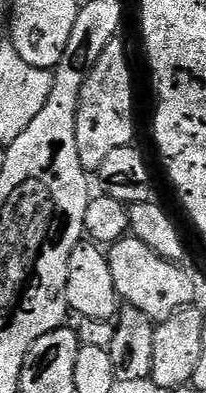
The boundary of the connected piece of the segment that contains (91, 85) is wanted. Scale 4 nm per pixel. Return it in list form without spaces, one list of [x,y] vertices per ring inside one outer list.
[[[115,38],[108,42],[108,46],[104,46],[104,54],[100,54],[100,58],[96,62],[96,66],[92,66],[92,70],[86,74],[84,82],[84,90],[80,90],[80,102],[78,103],[78,113],[76,114],[76,150],[80,154],[80,166],[84,166],[87,174],[97,173],[100,166],[104,166],[104,158],[108,158],[108,154],[112,154],[112,150],[120,150],[121,148],[131,147],[135,143],[134,140],[134,76],[130,73],[130,60],[126,57],[126,48],[121,44],[121,39]]]

